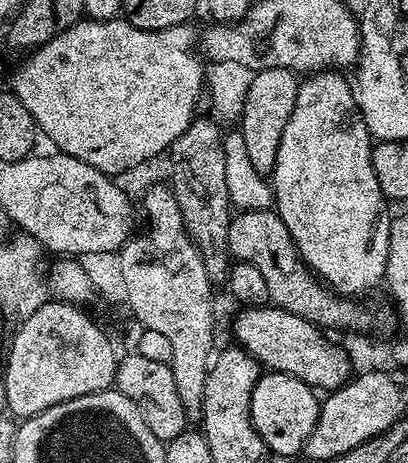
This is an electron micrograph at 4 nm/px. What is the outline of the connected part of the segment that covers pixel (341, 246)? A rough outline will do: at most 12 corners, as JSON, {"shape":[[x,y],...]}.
{"shape":[[337,69],[300,80],[271,176],[301,259],[382,286],[374,140]]}

